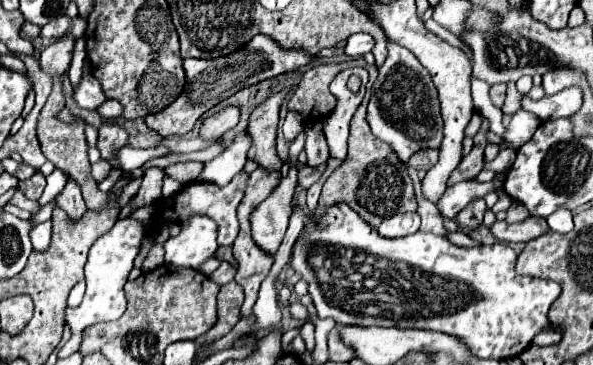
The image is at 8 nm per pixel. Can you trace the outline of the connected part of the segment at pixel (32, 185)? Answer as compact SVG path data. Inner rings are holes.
M25 179L25 181L19 181L19 191L25 197L35 199L35 201L41 197L43 187L45 187L45 179Z

